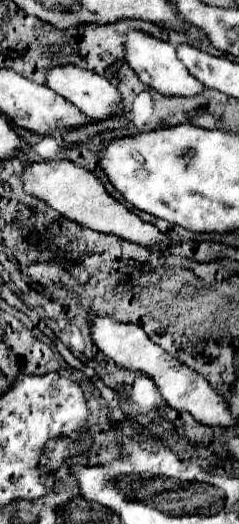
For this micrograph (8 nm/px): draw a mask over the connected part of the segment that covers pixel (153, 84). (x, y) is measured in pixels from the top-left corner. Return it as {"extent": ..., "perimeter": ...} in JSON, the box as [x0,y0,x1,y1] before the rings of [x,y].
{"extent":[123,30,205,96],"perimeter":[[[127,30],[125,32],[125,42],[123,42],[123,48],[125,48],[125,58],[123,62],[127,66],[133,68],[133,72],[137,74],[137,78],[149,86],[149,88],[155,88],[159,90],[161,94],[167,94],[167,96],[195,96],[199,94],[205,86],[195,80],[187,68],[181,64],[181,60],[177,58],[175,54],[175,46],[165,42],[165,40],[159,40],[159,38],[153,38],[151,34],[143,32],[143,30]]]}

